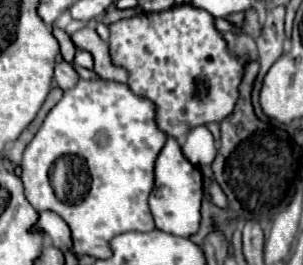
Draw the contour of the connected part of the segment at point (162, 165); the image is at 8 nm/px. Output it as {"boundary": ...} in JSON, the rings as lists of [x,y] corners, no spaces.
{"boundary":[[[169,137],[161,149],[155,165],[155,189],[149,197],[149,207],[155,219],[155,227],[173,235],[191,237],[199,231],[201,223],[201,201],[203,201],[203,177],[197,165],[193,165],[183,153],[179,143]]]}

